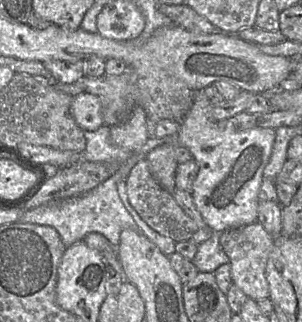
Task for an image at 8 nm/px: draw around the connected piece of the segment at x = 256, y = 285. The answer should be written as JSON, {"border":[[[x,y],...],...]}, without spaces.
{"border":[[[259,222],[233,228],[220,234],[220,245],[230,259],[232,283],[239,287],[248,298],[255,301],[268,299],[270,296],[265,270],[273,240]]]}

